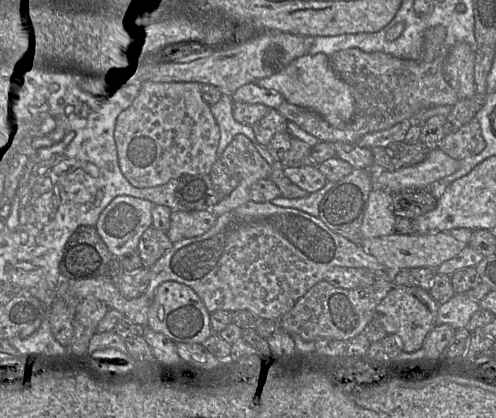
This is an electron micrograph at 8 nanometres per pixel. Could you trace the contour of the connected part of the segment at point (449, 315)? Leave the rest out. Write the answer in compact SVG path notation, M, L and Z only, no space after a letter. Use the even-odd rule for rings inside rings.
M455 293L449 301L439 305L436 325L448 324L454 329L465 328L479 309L479 302L469 299L465 293Z

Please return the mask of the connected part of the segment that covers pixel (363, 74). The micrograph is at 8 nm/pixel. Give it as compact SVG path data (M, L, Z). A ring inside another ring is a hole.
M435 26L425 31L422 55L418 59L401 59L383 52L367 53L359 48L348 48L332 54L330 66L349 87L354 100L354 114L343 129L331 126L318 113L284 100L277 110L287 120L317 137L322 142L355 143L370 132L386 130L393 125L415 117L427 109L453 106L458 96L447 82L443 67L448 54L444 44L446 30Z

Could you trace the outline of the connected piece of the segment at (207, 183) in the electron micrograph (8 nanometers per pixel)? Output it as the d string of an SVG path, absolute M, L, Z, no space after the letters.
M209 174L182 175L176 179L176 199L182 207L190 211L210 210L223 199Z

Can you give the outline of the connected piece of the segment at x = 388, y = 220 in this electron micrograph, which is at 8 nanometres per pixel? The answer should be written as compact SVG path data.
M372 189L361 223L363 238L371 239L396 233L394 231L395 221L392 193L382 189Z

